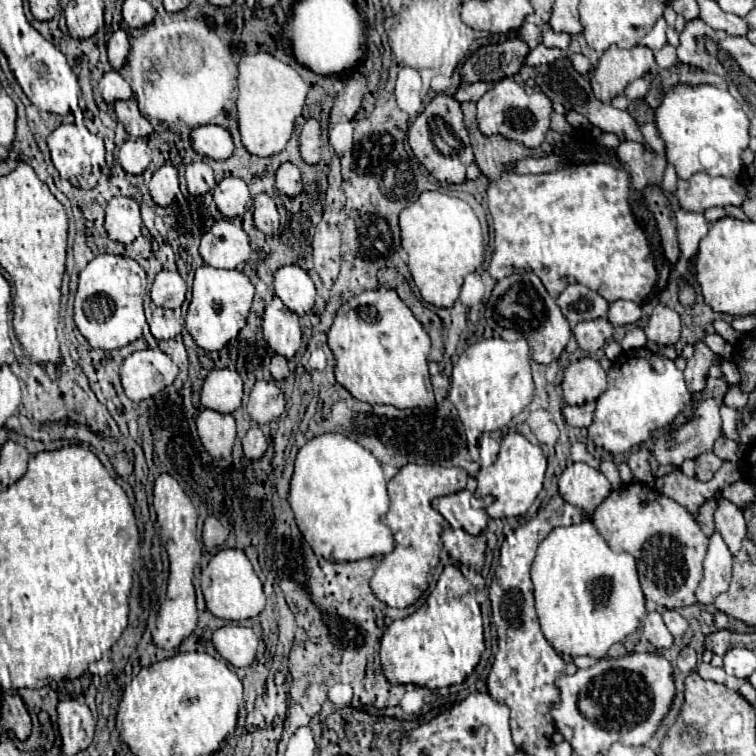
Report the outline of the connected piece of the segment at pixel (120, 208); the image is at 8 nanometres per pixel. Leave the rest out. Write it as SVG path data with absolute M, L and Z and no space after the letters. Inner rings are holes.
M114 197L106 207L106 231L112 241L132 243L142 229L140 207L132 197Z

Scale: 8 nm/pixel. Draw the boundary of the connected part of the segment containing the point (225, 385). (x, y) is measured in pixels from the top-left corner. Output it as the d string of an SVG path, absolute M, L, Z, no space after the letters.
M212 369L204 379L200 403L218 413L234 413L242 403L242 379L230 369Z

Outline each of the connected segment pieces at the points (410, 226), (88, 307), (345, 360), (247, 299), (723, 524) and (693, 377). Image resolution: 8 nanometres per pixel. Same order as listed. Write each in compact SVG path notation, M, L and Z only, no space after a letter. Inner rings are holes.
M424 191L416 203L400 213L402 249L408 255L408 269L426 303L452 307L458 299L464 275L476 271L484 261L480 221L472 207L440 191Z
M98 255L80 271L74 321L80 333L96 349L118 349L142 335L146 323L142 297L146 291L146 271L124 255Z
M380 287L376 291L364 291L362 295L356 295L346 301L338 309L336 319L328 331L328 345L336 359L336 381L346 387L356 399L366 401L370 405L386 403L394 405L396 409L434 405L434 393L428 377L430 337L394 289Z
M202 265L200 269L196 269L192 291L192 301L186 313L186 329L202 349L220 351L246 325L246 317L254 297L254 285L242 271L214 269L210 265Z
M718 497L716 503L718 503L714 511L716 531L720 531L728 549L736 555L746 537L746 521L744 521L742 509L738 509L732 501L722 499L722 497Z
M704 341L694 343L694 355L688 359L688 365L686 365L686 369L684 369L684 377L686 377L688 389L690 389L692 393L704 389L708 369L710 369L710 365L714 363L716 357L718 357L718 355L712 353L710 347L708 347Z

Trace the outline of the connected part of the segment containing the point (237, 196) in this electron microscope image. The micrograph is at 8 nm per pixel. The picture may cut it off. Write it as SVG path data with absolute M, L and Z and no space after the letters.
M226 177L216 185L214 201L222 215L238 217L246 211L246 205L250 201L248 185L238 177Z

